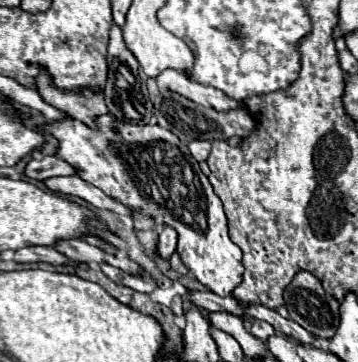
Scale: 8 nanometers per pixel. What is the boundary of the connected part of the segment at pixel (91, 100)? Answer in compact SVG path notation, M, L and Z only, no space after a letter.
M44 67L38 79L38 93L48 105L66 111L70 117L78 121L86 121L86 125L94 125L94 117L98 117L98 113L108 113L104 93L92 93L88 89L82 93L60 91L50 83L50 75L46 73Z

